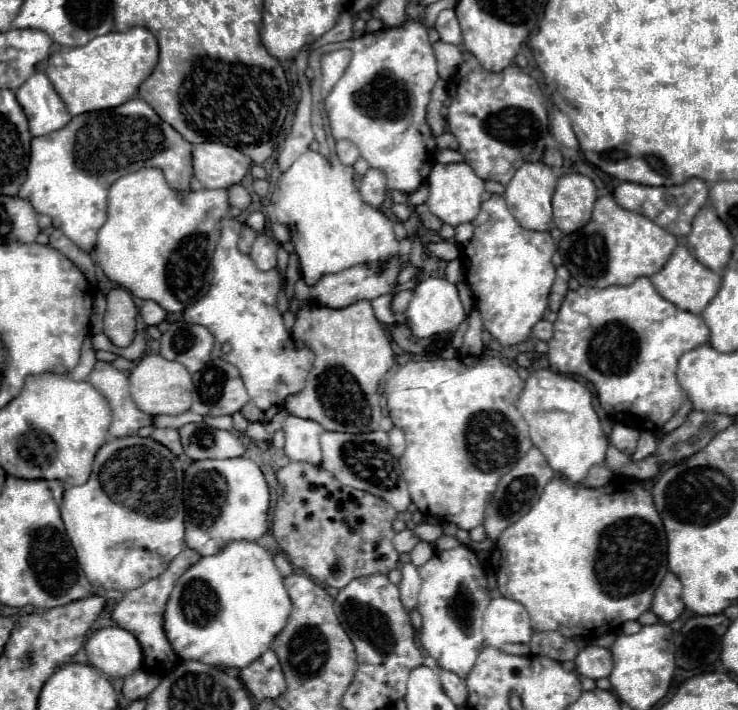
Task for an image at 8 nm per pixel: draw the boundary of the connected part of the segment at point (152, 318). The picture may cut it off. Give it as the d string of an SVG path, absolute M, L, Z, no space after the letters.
M145 301L141 307L141 317L143 317L145 325L159 325L165 319L165 315L167 315L167 311L153 301Z

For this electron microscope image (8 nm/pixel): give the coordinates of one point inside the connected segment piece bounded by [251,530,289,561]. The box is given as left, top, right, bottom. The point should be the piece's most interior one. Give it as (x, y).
(267, 541)

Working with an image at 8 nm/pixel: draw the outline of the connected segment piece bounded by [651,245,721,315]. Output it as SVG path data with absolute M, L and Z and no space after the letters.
M679 245L673 251L671 259L665 263L665 267L657 275L651 277L651 283L663 299L667 299L669 303L677 305L683 311L699 315L721 289L721 275L715 271L709 271L707 267L701 267L701 263L697 263L697 259L693 259L693 255L689 255L687 247Z

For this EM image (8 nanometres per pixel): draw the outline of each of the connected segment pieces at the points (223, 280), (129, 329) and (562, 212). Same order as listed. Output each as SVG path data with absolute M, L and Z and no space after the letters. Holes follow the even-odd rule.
M221 219L219 223L219 249L215 249L213 255L213 269L215 269L215 277L213 283L205 295L205 299L197 301L193 307L187 307L183 311L183 317L187 323L197 323L207 327L213 337L215 337L215 349L217 349L217 357L233 363L239 369L239 375L245 383L245 389L249 391L249 401L245 403L245 407L241 409L241 413L245 415L247 421L259 421L259 423L267 423L271 421L271 417L283 409L285 405L285 397L289 393L297 393L301 391L301 387L305 385L305 377L313 365L313 353L309 349L297 349L293 337L285 331L283 325L283 317L277 311L277 293L281 289L281 281L279 281L279 273L275 269L271 271L259 271L255 267L255 263L251 261L249 255L243 255L239 251L239 235L241 235L241 227L243 223L237 219ZM223 343L231 345L231 351L225 355L219 351L219 347Z
M115 287L107 293L107 311L105 311L105 323L103 333L109 337L109 341L117 347L127 347L135 339L135 327L137 327L137 307L133 303L133 297L123 287Z
M561 175L553 195L553 221L563 233L575 233L591 221L593 205L597 201L595 183L581 175Z

